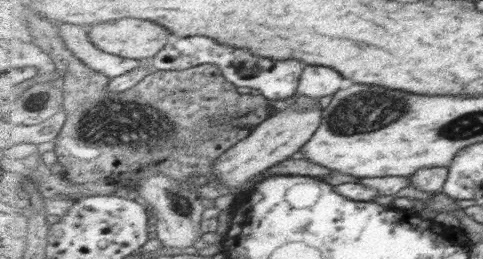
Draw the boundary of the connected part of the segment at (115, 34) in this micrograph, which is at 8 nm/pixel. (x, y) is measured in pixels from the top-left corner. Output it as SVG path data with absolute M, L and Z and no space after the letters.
M115 20L115 22L107 22L107 24L95 24L93 30L87 30L91 34L95 46L99 46L101 50L111 54L121 55L125 58L135 60L152 61L154 56L159 54L172 40L177 36L171 34L170 30L156 22L150 20Z

